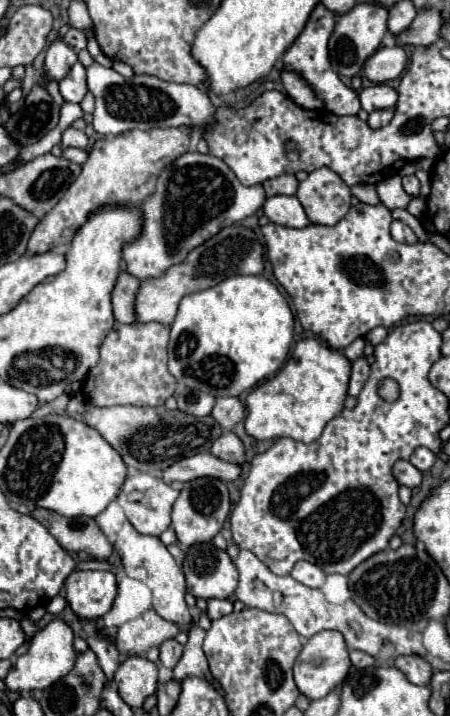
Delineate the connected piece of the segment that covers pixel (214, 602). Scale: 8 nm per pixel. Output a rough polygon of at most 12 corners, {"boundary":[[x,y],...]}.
{"boundary":[[210,599],[210,621],[232,613],[228,599]]}

